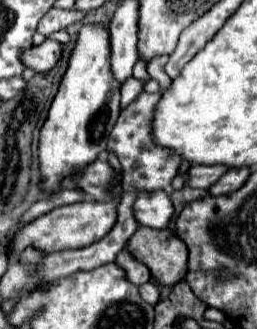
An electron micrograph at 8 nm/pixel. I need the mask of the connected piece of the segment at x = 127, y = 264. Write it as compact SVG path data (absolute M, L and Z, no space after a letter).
M126 249L118 253L116 263L126 271L128 281L132 281L134 285L142 285L142 283L146 283L146 281L150 281L150 279L152 279L150 269L148 269L148 267L144 267L140 261L132 259L132 255L130 255Z

